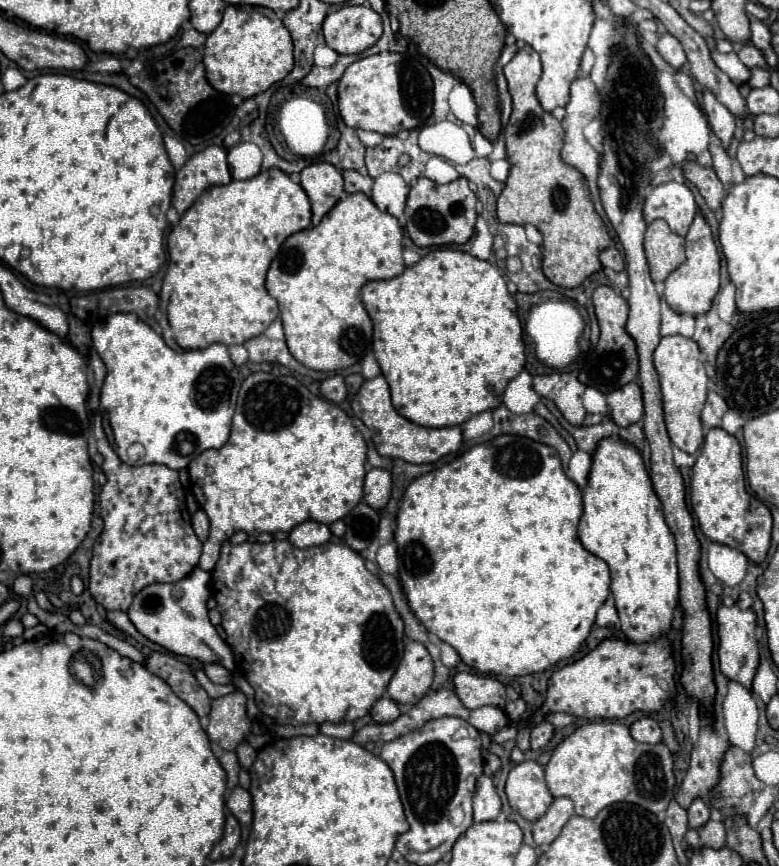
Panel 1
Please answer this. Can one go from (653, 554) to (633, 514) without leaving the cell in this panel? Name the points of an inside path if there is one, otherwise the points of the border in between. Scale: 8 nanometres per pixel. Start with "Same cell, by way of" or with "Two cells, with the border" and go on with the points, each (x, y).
Same cell, by way of (640, 546), (640, 531)

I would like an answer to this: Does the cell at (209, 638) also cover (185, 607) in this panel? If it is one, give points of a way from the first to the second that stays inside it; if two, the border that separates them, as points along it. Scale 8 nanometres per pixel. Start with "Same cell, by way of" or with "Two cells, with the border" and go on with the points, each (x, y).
Same cell, by way of (205, 620)

